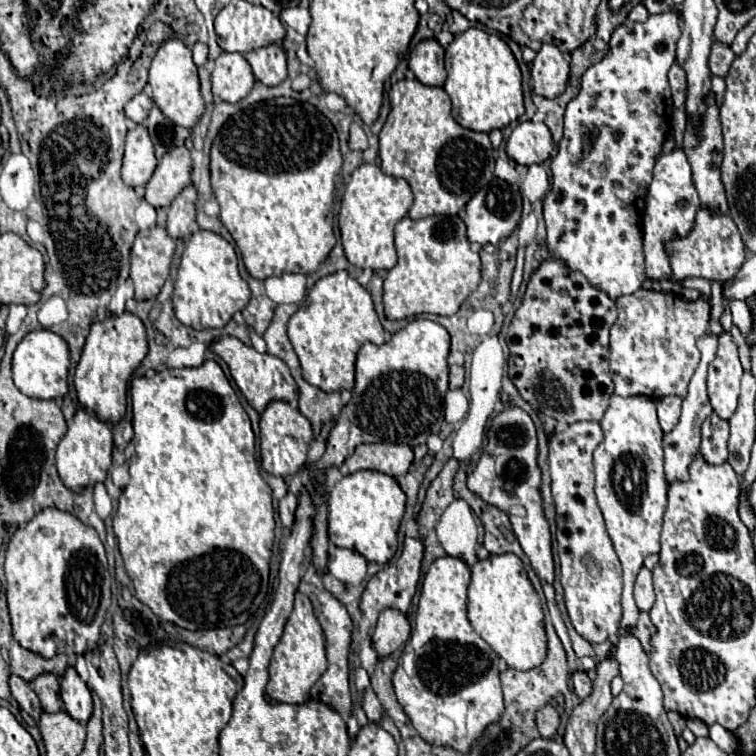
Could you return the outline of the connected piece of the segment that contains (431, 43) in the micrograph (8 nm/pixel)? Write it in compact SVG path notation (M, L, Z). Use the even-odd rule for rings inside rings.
M435 39L421 41L409 55L409 69L423 85L441 87L445 83L445 67L443 67L445 49Z

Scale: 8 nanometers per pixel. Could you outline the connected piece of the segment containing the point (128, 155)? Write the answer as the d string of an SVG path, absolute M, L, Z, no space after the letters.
M143 123L135 125L125 139L125 157L123 157L123 181L129 187L145 185L157 167L155 147L149 139L147 127Z

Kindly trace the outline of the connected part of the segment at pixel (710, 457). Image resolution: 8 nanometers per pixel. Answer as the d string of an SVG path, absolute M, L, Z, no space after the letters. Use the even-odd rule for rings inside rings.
M713 413L705 419L701 429L701 449L699 453L707 463L719 465L727 461L727 439L729 439L729 423Z

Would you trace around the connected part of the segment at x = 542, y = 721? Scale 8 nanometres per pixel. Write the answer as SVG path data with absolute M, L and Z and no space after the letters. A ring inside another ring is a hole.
M543 705L541 711L537 711L537 729L541 737L555 737L559 725L559 715L551 705Z

